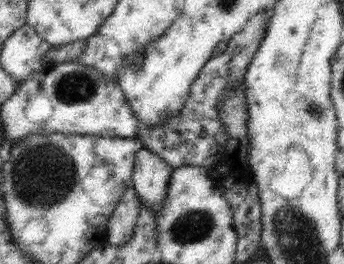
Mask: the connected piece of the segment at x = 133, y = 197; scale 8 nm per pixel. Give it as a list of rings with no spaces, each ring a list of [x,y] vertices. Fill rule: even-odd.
[[[128,187],[106,224],[105,236],[108,244],[116,246],[128,243],[139,218],[140,204],[136,190]]]

